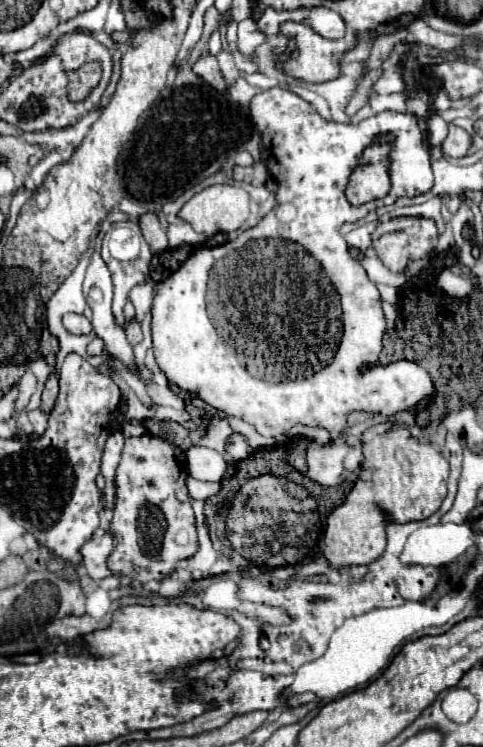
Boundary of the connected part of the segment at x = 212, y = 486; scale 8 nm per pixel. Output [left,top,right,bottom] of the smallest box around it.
[188,480,220,500]

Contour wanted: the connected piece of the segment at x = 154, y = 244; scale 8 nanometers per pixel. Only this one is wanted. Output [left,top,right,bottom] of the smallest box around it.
[138,214,168,252]

